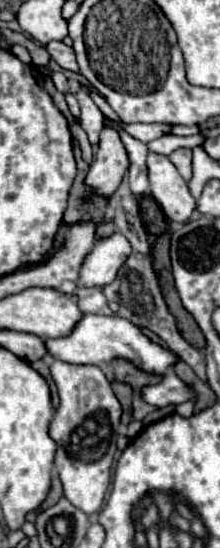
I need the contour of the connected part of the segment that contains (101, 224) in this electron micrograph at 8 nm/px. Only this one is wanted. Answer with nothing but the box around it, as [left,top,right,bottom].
[63,147,115,239]

